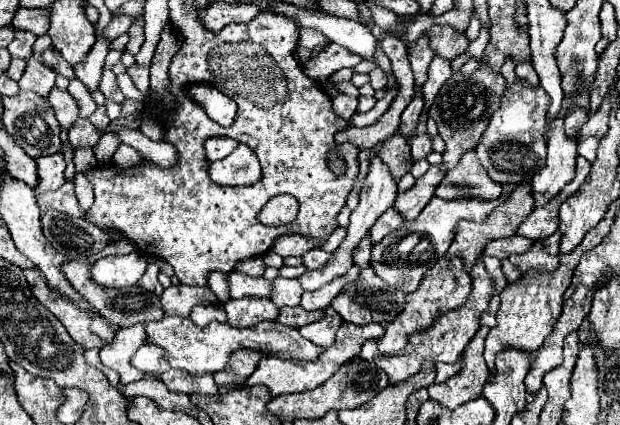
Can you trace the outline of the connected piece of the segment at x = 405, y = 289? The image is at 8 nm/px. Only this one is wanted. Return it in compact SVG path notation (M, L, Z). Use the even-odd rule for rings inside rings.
M506 187L504 193L494 201L484 199L440 199L434 197L426 209L416 217L414 221L406 221L404 227L396 233L390 233L380 243L372 247L372 267L376 269L376 275L384 279L390 287L402 289L402 293L414 293L424 277L424 267L432 267L438 259L444 257L450 243L454 241L454 229L458 221L486 221L486 217L506 201L512 187Z

